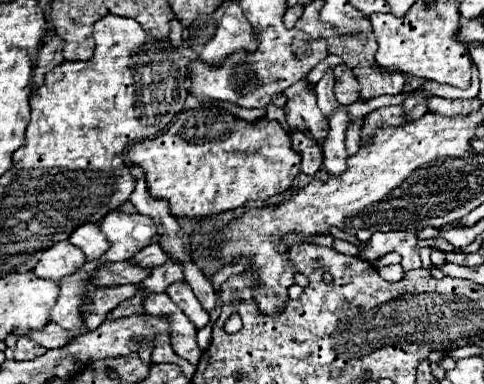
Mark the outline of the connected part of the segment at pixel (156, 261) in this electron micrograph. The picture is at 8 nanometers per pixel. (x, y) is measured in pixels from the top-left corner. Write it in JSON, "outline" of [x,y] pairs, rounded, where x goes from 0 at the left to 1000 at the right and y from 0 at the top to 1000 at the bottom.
{"outline":[[[326,633],[298,643],[293,654],[285,654],[273,680],[281,680],[281,690],[298,690],[298,701],[318,701],[331,695],[347,680],[347,664],[335,654],[335,643]]]}

